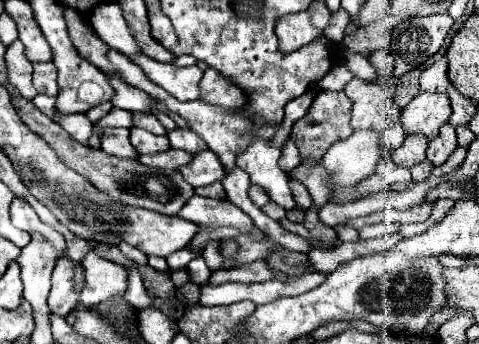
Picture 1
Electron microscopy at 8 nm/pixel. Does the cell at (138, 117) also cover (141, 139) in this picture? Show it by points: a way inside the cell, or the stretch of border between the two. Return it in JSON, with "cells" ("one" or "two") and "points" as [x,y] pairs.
{"cells":"two","points":[[132,127],[143,128],[143,130],[148,130],[149,132],[151,132],[151,134],[155,134],[155,136],[167,137]]}

